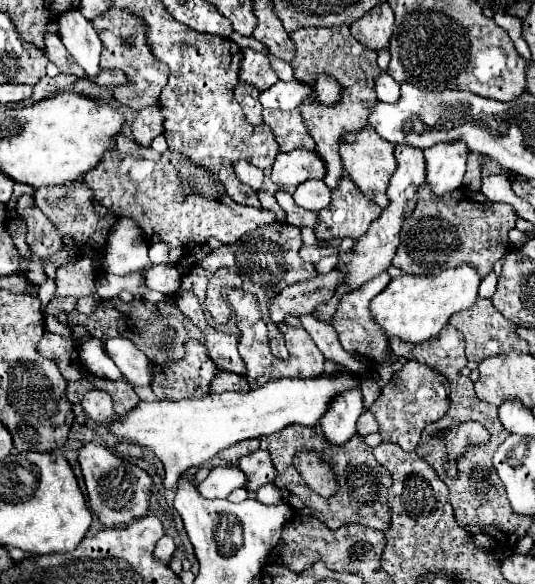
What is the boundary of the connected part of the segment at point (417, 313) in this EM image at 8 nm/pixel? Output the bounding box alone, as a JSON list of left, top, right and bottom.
[370,265,480,343]

